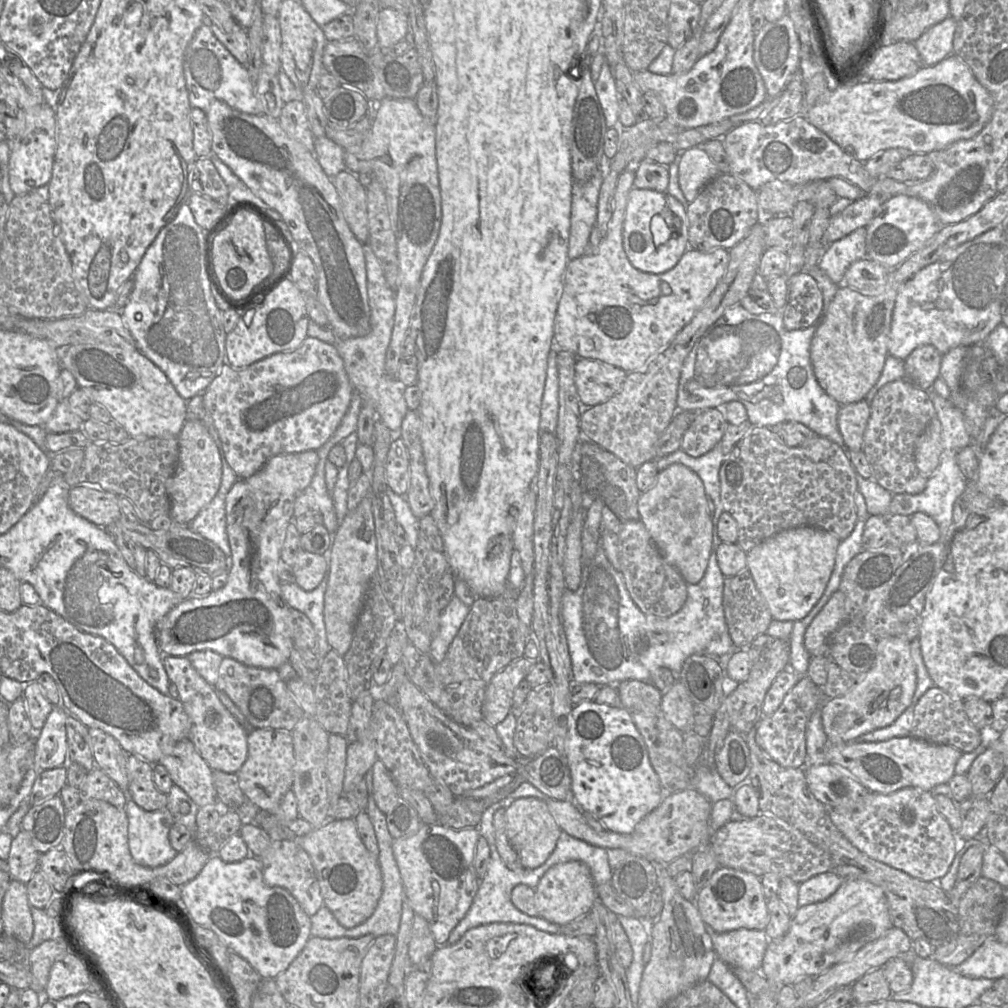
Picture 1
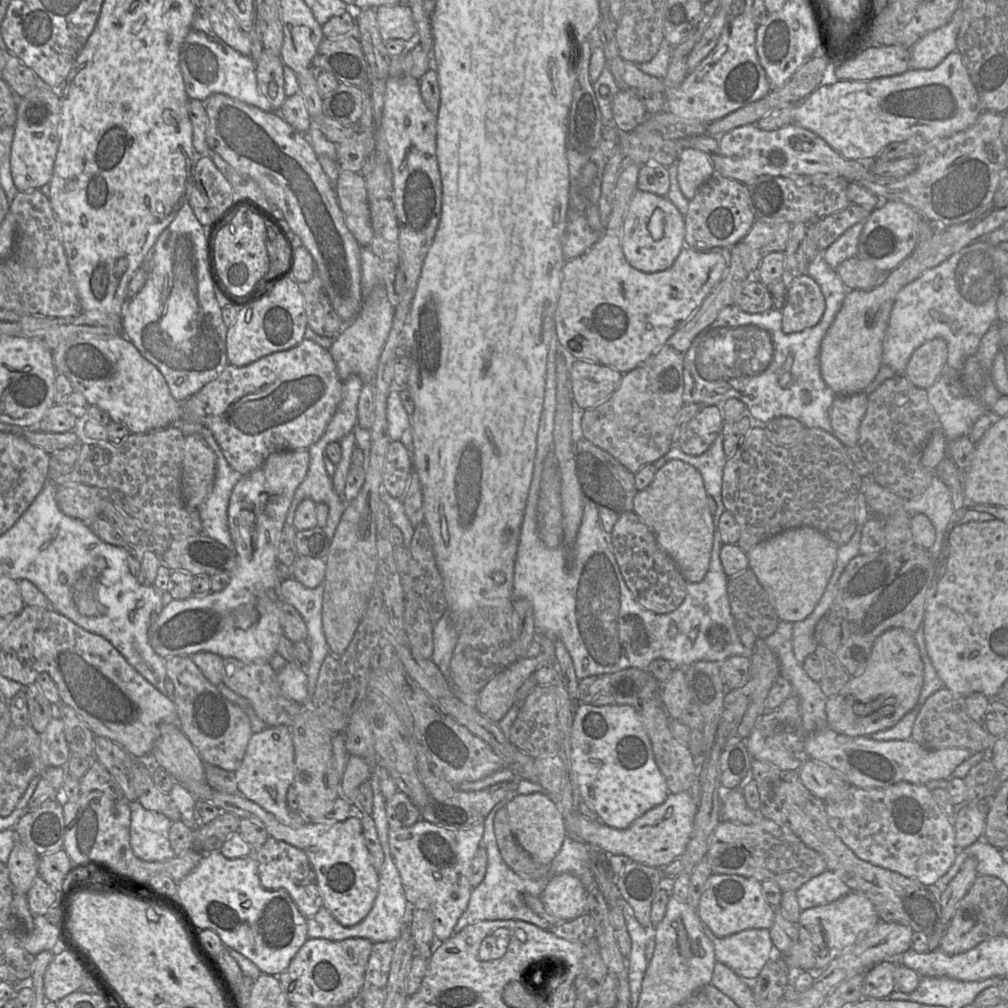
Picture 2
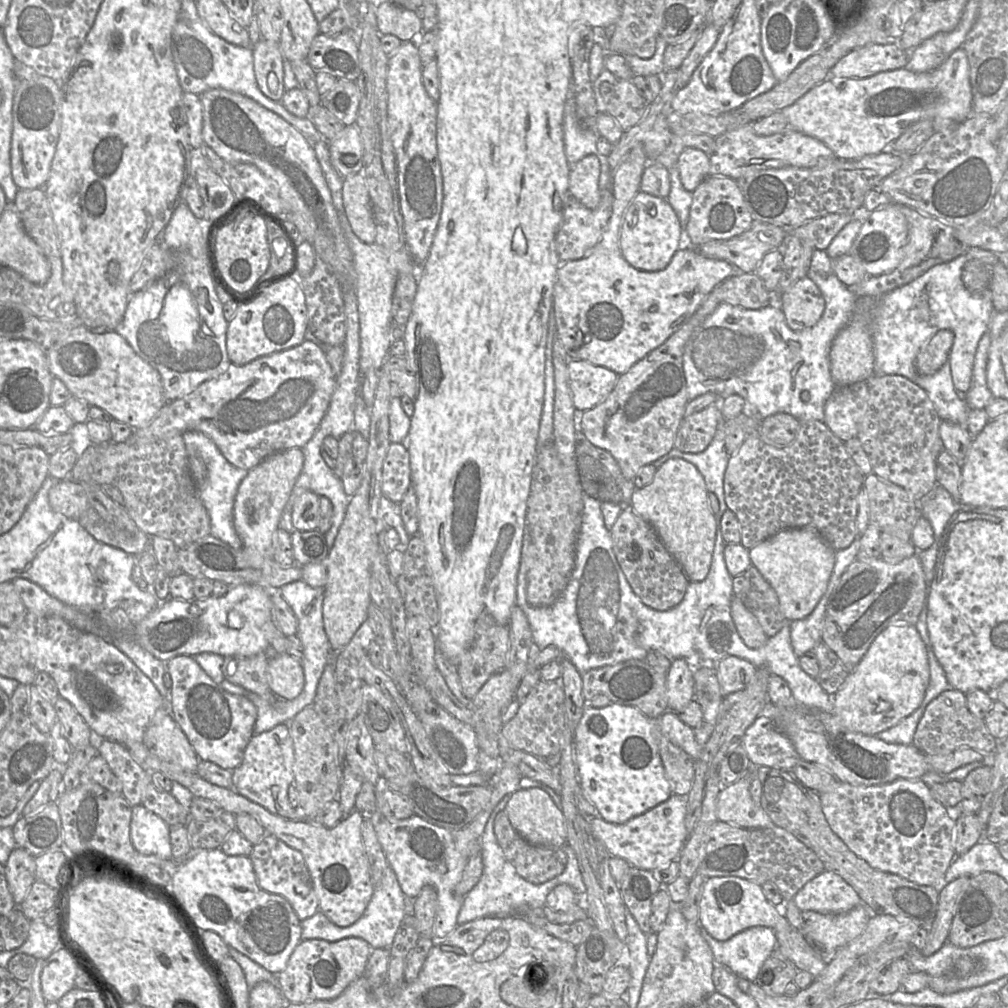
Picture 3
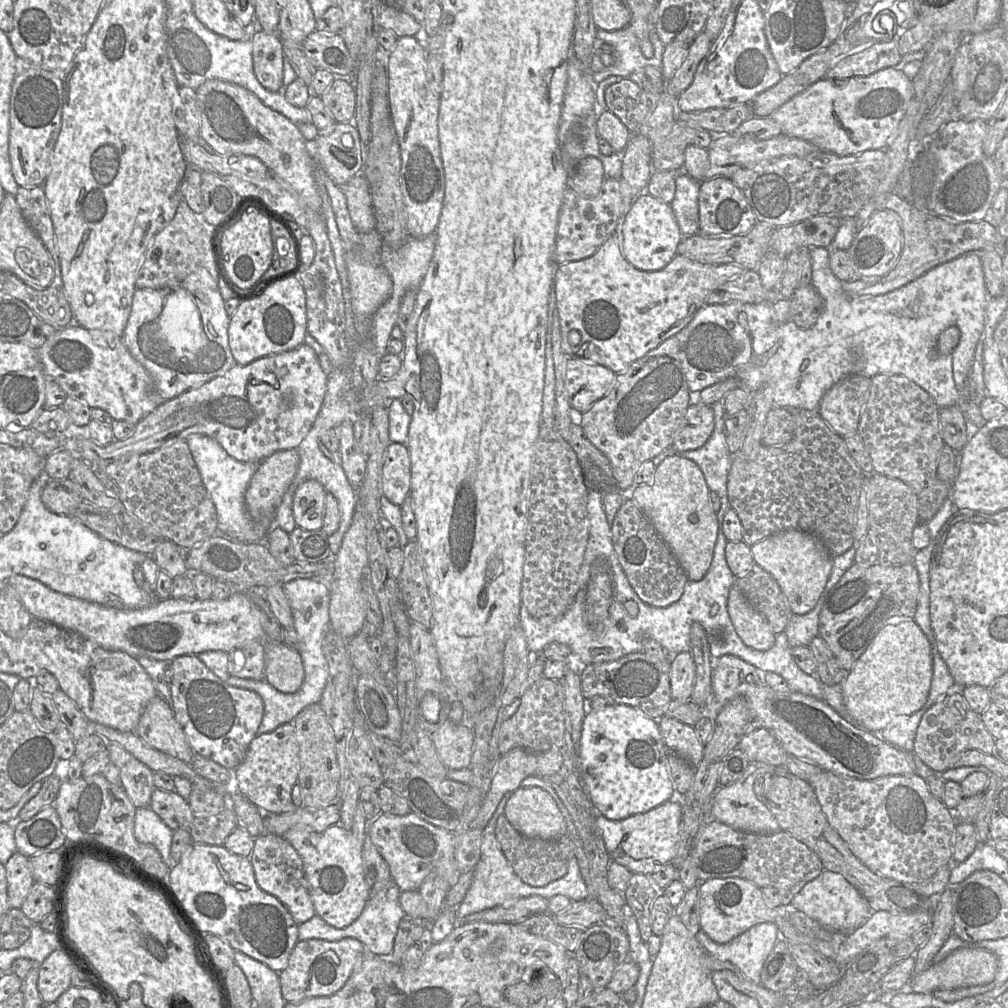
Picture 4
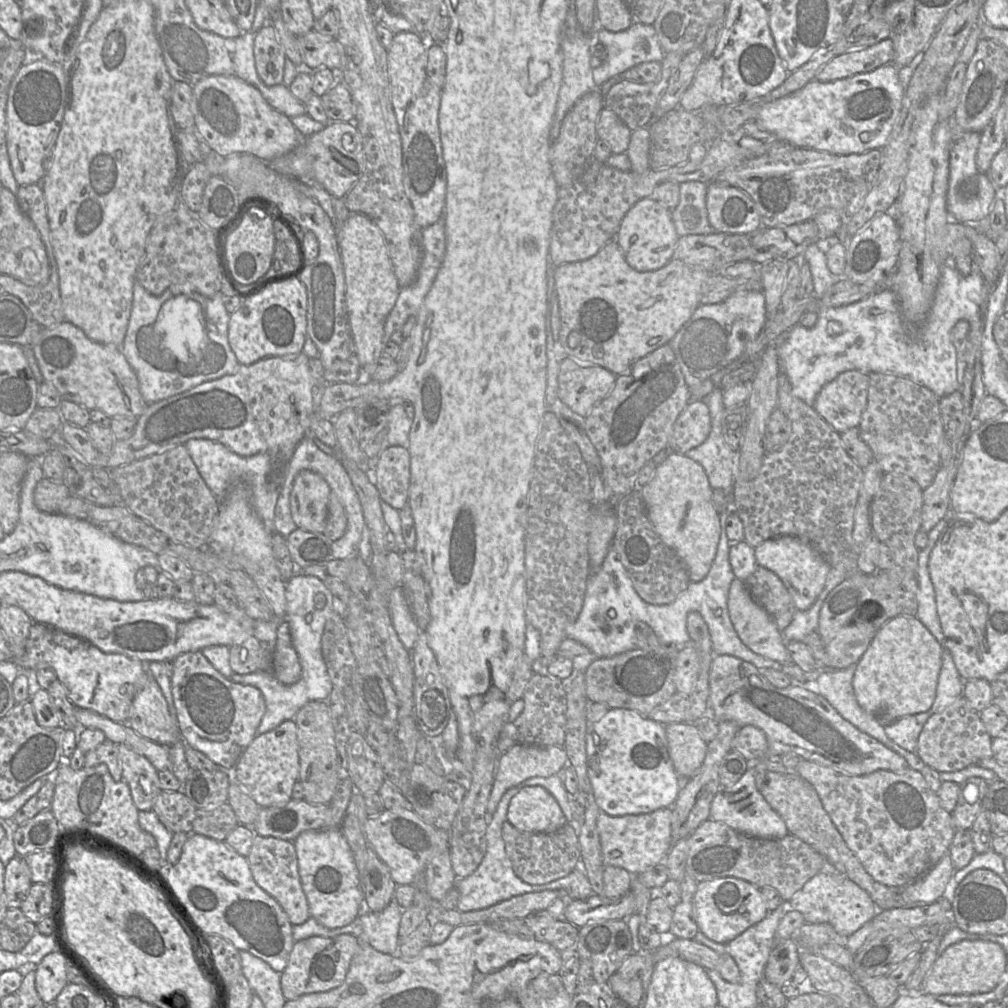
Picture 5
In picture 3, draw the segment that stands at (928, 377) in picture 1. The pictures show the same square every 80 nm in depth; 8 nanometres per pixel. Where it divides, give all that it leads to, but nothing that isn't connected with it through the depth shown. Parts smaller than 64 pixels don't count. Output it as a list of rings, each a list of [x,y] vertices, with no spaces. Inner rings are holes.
[[[939,330],[919,351],[914,366],[919,375],[932,375],[948,360],[954,341],[951,330]]]

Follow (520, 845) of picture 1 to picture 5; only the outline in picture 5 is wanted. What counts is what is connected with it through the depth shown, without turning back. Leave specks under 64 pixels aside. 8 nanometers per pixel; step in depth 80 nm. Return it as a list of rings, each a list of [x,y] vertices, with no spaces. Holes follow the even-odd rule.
[[[541,786],[524,787],[512,797],[507,821],[526,833],[552,833],[566,824],[559,804]]]

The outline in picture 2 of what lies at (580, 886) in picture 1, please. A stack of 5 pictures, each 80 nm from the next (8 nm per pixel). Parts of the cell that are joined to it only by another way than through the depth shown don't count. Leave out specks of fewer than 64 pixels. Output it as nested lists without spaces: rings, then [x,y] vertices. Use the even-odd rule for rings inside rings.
[[[570,873],[553,877],[540,898],[554,916],[564,921],[587,913],[588,892],[581,881]]]

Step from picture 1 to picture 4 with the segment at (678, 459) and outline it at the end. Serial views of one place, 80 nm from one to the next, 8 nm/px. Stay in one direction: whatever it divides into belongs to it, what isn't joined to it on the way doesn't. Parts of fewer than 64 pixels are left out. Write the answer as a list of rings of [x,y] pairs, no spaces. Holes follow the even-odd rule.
[[[722,400],[715,402],[710,406],[712,407],[714,413],[714,429],[706,443],[696,450],[688,450],[684,452],[679,452],[670,445],[670,455],[666,456],[665,458],[669,456],[680,456],[687,458],[697,464],[697,466],[700,468],[704,475],[709,490],[716,492],[719,496],[721,505],[716,515],[718,525],[721,525],[721,522],[723,522],[726,512],[730,509],[727,494],[727,478],[729,470],[731,468],[732,458],[736,454],[731,454],[726,444],[726,439],[724,435],[725,410]]]

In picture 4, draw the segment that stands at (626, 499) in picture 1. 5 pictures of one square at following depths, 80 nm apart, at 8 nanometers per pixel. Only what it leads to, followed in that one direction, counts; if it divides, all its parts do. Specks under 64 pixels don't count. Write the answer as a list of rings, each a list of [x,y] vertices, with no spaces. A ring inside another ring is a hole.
[[[572,423],[568,442],[577,455],[589,491],[618,491],[609,459],[587,439],[581,425]]]

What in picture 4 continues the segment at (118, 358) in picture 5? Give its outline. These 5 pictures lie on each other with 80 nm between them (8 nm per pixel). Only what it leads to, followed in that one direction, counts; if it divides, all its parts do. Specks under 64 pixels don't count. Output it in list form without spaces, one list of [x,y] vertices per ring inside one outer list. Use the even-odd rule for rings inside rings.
[[[78,324],[57,329],[38,349],[43,371],[47,379],[56,381],[68,397],[76,398],[91,409],[106,411],[113,420],[137,424],[154,411],[162,402],[149,373],[130,354],[121,336],[110,331],[88,330]]]

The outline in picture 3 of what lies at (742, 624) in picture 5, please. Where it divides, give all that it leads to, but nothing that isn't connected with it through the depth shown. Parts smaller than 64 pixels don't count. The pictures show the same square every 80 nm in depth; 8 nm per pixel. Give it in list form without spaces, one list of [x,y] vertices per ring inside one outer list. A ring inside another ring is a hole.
[[[733,596],[731,600],[731,616],[737,632],[746,646],[759,648],[764,645],[768,636],[763,631],[757,618],[736,596]]]

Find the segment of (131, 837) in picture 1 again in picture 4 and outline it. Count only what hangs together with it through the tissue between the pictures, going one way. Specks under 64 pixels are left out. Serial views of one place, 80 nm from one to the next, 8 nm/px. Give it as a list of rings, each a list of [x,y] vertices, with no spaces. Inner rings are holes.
[[[150,807],[136,809],[134,836],[141,843],[153,845],[170,869],[175,865],[171,857],[173,830]]]

